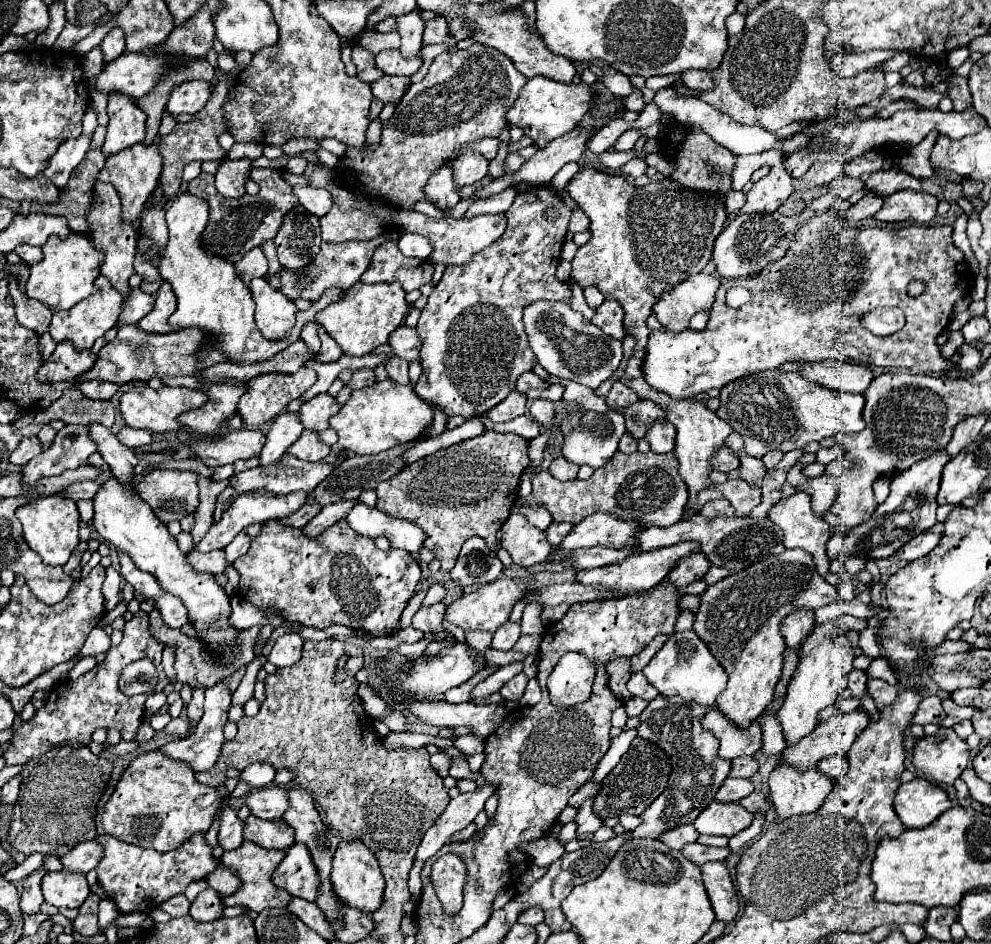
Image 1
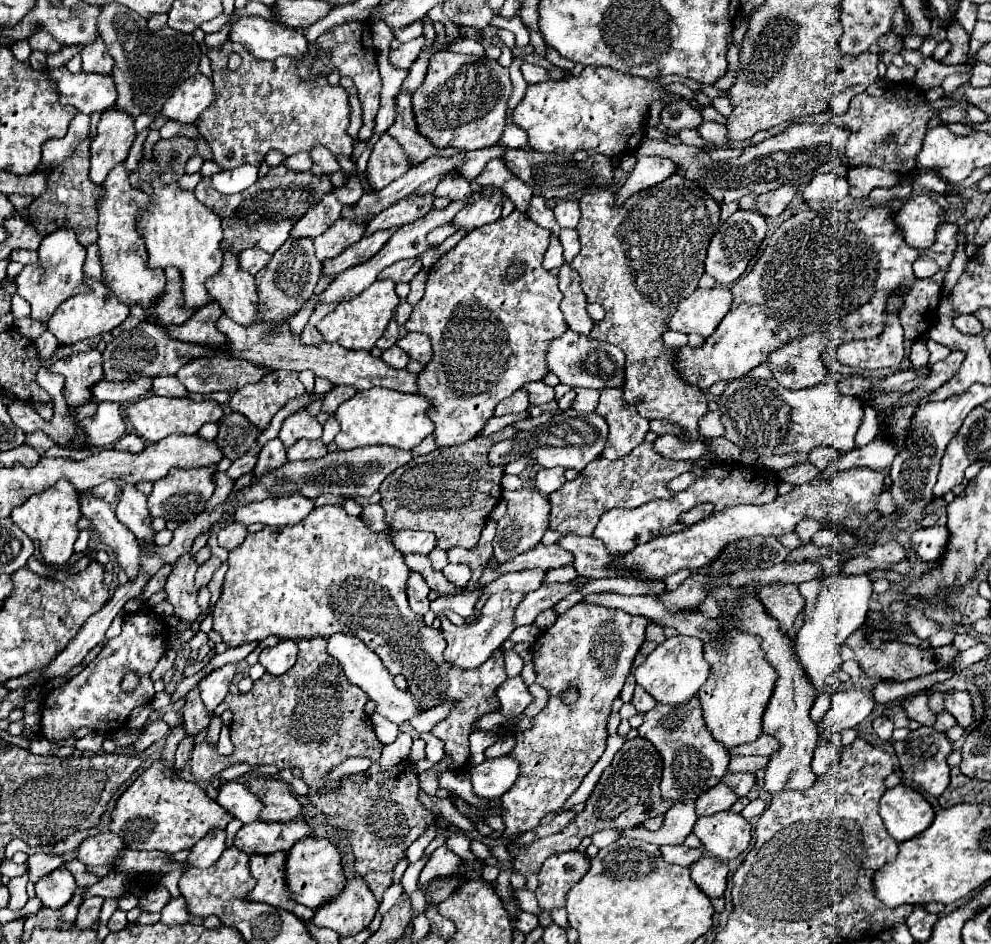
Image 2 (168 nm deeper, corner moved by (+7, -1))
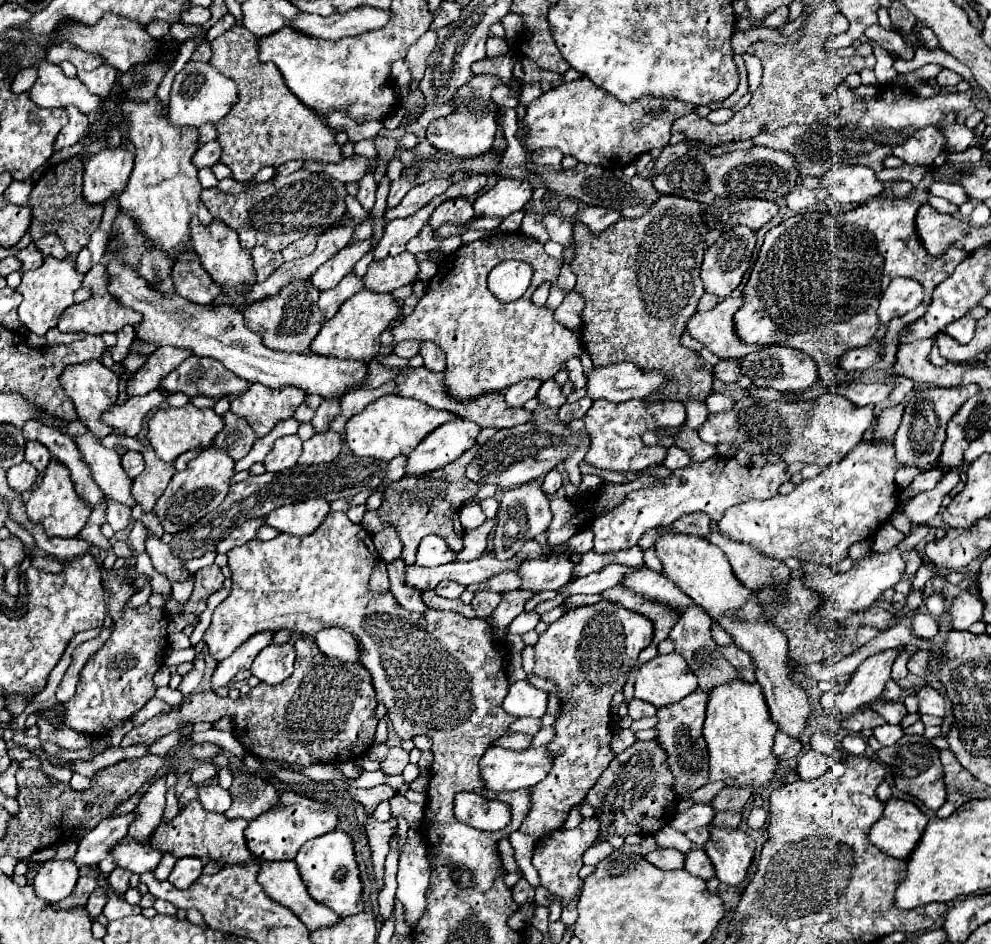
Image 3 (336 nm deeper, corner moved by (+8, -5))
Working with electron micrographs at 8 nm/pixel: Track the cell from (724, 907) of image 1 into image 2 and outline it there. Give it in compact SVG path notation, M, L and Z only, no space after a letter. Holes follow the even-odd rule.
M705 856L691 866L691 880L703 894L707 894L707 898L723 898L727 874L727 864L723 860L717 860L715 856Z

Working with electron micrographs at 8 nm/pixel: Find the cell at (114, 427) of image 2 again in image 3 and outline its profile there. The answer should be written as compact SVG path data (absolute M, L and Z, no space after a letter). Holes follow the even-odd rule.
M152 390L144 396L132 396L124 406L112 406L104 414L104 422L110 424L116 434L136 436L142 430L148 412L156 410L166 400L166 396L168 394L162 390Z

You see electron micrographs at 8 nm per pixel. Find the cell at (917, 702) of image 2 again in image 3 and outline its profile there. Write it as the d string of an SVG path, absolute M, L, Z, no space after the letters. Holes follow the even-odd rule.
M876 700L872 706L888 724L900 724L900 720L906 716L906 706L904 700Z

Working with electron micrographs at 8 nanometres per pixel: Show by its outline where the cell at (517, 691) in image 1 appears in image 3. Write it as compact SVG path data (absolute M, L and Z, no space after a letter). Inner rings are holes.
M528 680L512 684L508 696L504 698L504 710L514 716L542 718L546 714L546 706L548 706L548 692L534 688Z

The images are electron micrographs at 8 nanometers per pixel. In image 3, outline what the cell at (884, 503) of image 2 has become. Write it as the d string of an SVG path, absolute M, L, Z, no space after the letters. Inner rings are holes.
M964 461L961 469L946 474L946 476L936 484L936 488L932 488L932 490L928 490L928 492L920 492L918 496L912 498L912 502L910 502L906 508L900 506L896 512L904 512L904 514L908 516L908 520L912 522L912 526L926 524L930 518L934 518L934 516L940 512L942 498L960 482L960 474L966 472L969 465L970 463Z

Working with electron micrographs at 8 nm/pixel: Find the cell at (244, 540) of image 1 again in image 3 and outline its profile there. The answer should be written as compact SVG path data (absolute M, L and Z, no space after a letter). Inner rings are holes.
M264 518L246 520L246 522L240 524L224 542L218 544L218 552L224 552L224 554L226 554L228 550L232 550L232 548L236 548L236 546L242 546L242 544L250 542L252 538L256 538L258 528L262 528L262 526L266 526L266 524L264 524Z

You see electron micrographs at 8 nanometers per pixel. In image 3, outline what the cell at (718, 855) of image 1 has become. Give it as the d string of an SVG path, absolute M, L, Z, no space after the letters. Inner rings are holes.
M660 848L646 854L646 860L660 870L682 870L684 868L684 854L670 848Z

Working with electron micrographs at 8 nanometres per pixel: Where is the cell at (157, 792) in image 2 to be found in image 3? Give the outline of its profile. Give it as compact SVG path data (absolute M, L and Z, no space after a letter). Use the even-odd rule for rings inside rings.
M198 800L190 802L170 824L160 824L158 830L150 838L150 846L158 848L160 852L170 852L174 858L184 858L184 856L196 856L202 860L202 864L208 864L210 860L218 860L222 866L234 866L234 864L252 864L260 862L248 852L244 830L248 822L238 818L238 820L228 820L224 814L208 812L202 808Z

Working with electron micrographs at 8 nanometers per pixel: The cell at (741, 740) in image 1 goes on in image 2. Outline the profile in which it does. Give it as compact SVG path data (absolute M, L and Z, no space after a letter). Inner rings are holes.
M761 734L757 742L749 742L743 746L737 746L731 750L731 756L749 756L749 754L757 754L757 756L771 756L775 750L779 748L779 742L773 736Z

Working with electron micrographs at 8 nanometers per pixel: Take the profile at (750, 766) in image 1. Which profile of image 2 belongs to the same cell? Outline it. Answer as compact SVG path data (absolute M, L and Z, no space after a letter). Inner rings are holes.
M727 772L723 776L723 782L729 784L729 788L737 794L737 796L745 796L751 786L753 786L753 780L755 776L751 772Z

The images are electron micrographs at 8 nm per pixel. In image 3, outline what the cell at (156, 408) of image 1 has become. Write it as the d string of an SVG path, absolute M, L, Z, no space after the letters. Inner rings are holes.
M188 402L182 408L170 408L170 406L160 408L148 420L148 428L150 428L150 432L148 432L146 440L156 450L158 458L164 462L174 462L182 452L214 446L214 436L224 428L224 420L214 410L200 410Z

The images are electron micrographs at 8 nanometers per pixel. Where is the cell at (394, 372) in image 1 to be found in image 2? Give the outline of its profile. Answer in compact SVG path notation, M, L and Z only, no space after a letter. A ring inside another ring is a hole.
M393 346L393 348L385 350L381 358L383 358L383 360L385 360L385 364L389 364L391 368L405 368L405 366L407 366L407 362L409 362L409 356L407 356L401 348L397 348L397 346Z

